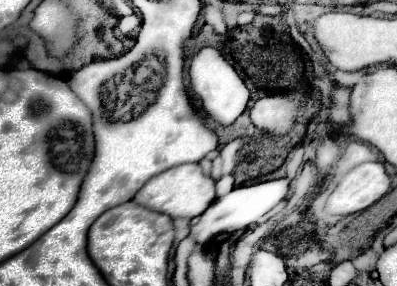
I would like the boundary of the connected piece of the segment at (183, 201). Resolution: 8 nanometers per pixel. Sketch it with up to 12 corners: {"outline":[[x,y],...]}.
{"outline":[[198,163],[152,177],[134,203],[194,219],[216,199]]}

